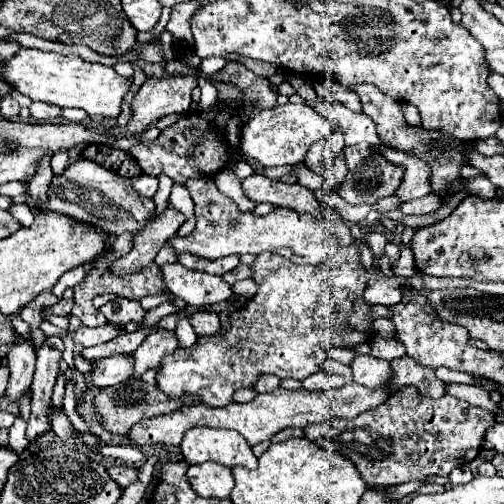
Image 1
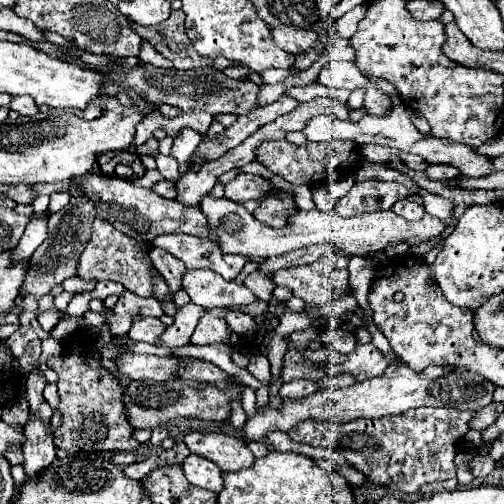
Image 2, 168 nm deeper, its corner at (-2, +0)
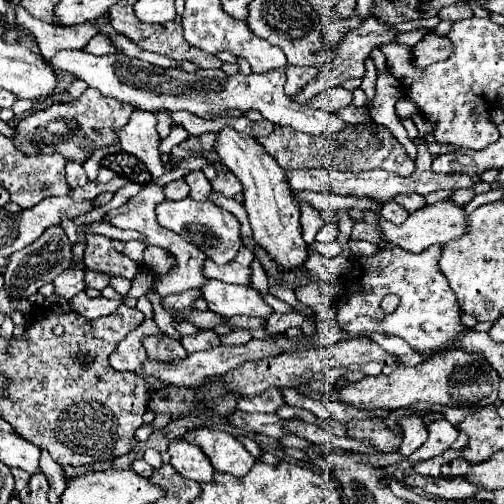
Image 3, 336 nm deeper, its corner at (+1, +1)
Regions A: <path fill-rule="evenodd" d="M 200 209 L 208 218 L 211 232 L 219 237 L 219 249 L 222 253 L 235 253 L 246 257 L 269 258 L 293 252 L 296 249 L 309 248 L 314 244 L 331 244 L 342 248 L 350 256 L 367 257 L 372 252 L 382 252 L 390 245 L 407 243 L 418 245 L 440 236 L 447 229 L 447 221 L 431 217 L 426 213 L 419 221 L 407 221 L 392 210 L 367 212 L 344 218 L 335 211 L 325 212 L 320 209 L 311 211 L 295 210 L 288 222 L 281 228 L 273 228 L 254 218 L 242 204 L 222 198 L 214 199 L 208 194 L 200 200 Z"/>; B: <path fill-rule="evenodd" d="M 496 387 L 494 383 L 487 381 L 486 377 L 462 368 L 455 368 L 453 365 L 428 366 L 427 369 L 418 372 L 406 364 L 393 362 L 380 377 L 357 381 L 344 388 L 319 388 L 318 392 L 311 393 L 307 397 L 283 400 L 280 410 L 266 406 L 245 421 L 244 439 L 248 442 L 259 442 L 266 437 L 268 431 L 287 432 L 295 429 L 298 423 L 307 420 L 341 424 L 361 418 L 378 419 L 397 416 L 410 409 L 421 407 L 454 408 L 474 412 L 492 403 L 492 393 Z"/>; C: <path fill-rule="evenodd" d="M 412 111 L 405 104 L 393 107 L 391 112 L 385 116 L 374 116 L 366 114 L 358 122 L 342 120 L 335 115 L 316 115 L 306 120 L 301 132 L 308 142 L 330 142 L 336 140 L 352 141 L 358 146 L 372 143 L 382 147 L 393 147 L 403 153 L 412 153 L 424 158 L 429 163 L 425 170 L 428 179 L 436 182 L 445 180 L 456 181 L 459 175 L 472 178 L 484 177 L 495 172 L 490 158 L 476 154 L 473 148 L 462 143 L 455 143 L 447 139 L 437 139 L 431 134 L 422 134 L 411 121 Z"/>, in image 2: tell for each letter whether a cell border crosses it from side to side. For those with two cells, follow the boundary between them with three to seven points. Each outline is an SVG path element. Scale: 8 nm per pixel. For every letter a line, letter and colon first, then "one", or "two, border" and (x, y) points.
A: one
B: one
C: two, border (429, 164), (446, 162), (452, 164), (461, 173)

